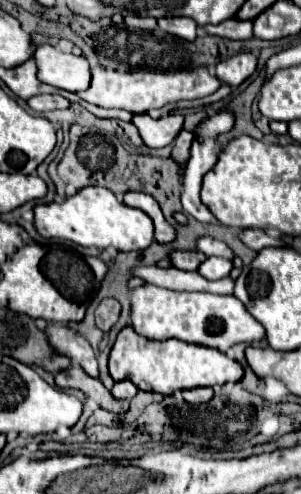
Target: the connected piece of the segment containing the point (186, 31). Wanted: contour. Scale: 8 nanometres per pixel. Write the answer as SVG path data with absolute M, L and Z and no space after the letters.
M164 17L164 19L158 19L158 27L184 41L194 41L198 25L190 17Z

